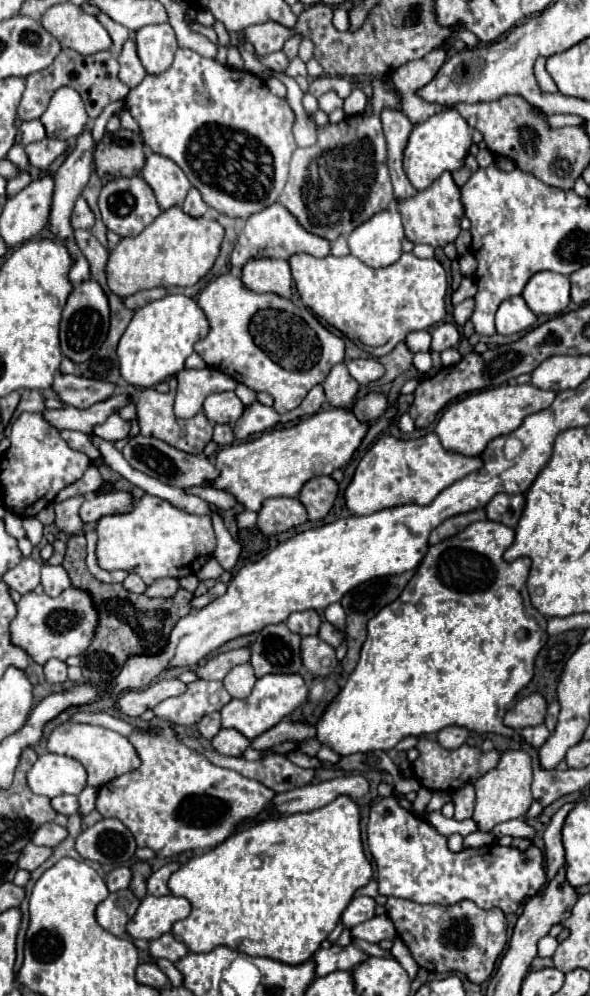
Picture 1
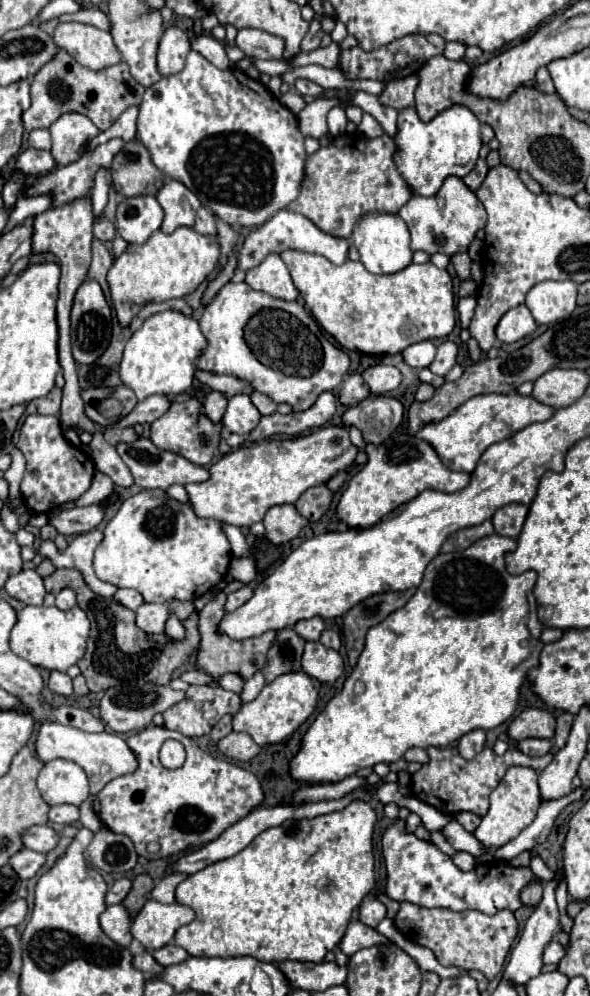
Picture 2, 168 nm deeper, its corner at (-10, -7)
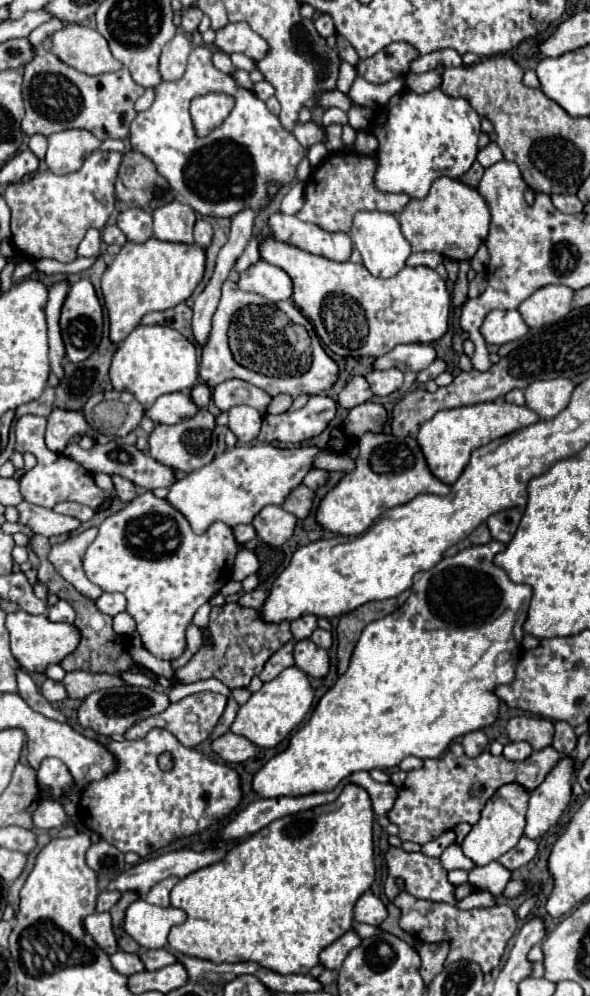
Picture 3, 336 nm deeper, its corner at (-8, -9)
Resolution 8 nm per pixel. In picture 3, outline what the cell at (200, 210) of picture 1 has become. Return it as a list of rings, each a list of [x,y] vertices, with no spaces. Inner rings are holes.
[[[197,220],[195,222],[195,244],[201,248],[207,248],[213,238],[213,228],[207,220]]]

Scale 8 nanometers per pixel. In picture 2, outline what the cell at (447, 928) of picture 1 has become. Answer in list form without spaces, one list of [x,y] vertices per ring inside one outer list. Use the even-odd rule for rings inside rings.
[[[401,902],[401,910],[397,912],[395,926],[415,944],[433,950],[439,964],[457,966],[467,972],[479,970],[489,980],[493,980],[503,970],[503,962],[519,932],[517,920],[511,910],[501,910],[493,916],[487,916],[479,910],[453,912],[447,908],[423,908],[411,902]]]

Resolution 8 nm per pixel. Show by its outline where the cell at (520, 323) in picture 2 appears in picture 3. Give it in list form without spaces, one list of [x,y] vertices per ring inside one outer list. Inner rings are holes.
[[[493,310],[487,314],[481,326],[481,334],[487,340],[487,344],[497,344],[497,346],[519,340],[527,332],[529,326],[525,324],[519,310],[507,310],[507,312]]]

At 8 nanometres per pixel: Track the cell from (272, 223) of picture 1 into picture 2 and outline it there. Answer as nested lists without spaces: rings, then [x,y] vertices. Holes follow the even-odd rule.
[[[279,210],[275,216],[271,216],[265,224],[261,224],[259,228],[251,230],[251,234],[245,238],[243,248],[239,252],[239,268],[241,270],[251,270],[257,264],[263,262],[265,256],[273,254],[273,252],[283,252],[283,250],[301,250],[301,252],[311,252],[311,254],[319,254],[325,256],[327,260],[331,260],[333,264],[343,264],[347,260],[347,250],[349,250],[349,242],[345,238],[335,238],[329,236],[325,232],[321,232],[309,218],[297,214],[297,212],[289,212],[289,210]]]

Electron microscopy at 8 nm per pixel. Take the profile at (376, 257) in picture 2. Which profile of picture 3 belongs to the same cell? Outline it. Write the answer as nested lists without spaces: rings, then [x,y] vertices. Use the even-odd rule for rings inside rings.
[[[359,212],[353,218],[353,228],[351,228],[351,240],[355,248],[363,256],[363,266],[379,278],[391,278],[399,270],[405,268],[405,260],[411,254],[411,246],[401,234],[399,222],[393,214],[387,212]]]

